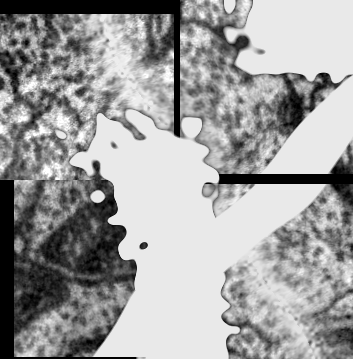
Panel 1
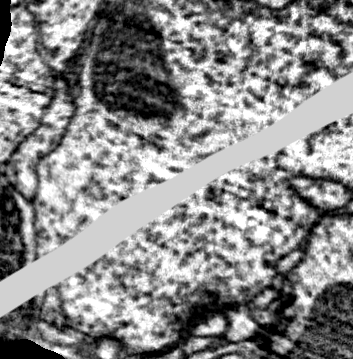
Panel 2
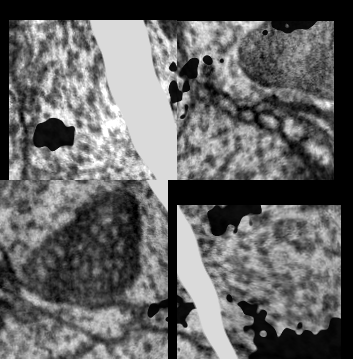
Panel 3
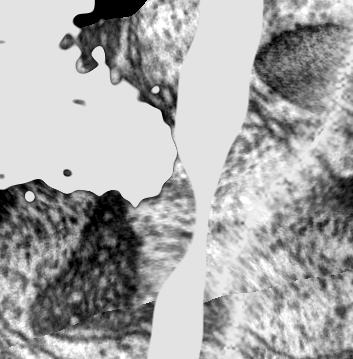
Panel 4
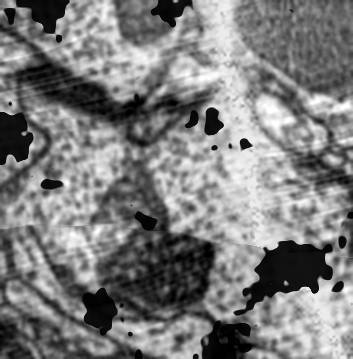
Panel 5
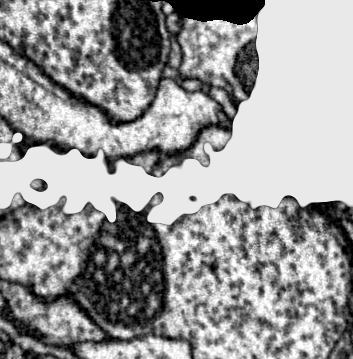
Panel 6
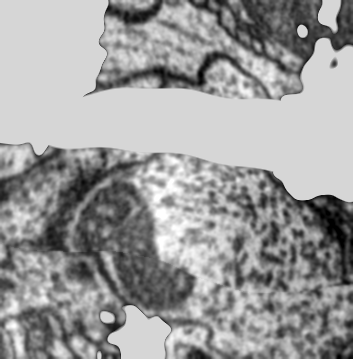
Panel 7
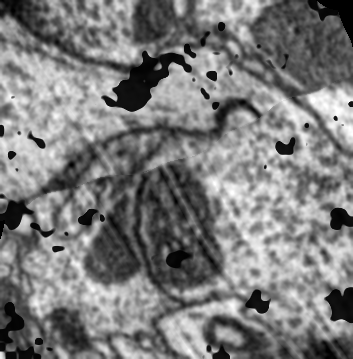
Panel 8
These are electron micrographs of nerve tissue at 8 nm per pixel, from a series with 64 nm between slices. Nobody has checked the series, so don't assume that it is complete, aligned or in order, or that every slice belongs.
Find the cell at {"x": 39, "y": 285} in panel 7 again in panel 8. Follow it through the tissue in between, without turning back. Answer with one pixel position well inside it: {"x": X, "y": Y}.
{"x": 98, "y": 282}

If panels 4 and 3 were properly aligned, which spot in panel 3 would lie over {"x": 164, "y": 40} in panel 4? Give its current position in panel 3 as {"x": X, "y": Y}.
{"x": 216, "y": 31}

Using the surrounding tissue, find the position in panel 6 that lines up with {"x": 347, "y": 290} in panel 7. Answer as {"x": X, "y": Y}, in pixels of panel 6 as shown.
{"x": 326, "y": 301}

